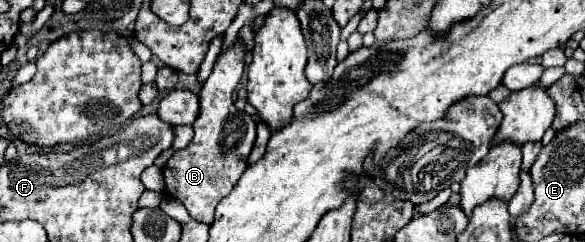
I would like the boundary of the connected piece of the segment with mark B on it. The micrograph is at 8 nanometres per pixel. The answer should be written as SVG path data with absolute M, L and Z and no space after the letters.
M236 40L232 50L218 56L208 82L200 90L200 116L194 122L194 138L186 148L176 150L162 170L166 192L180 200L194 220L204 224L214 222L216 204L234 188L246 170L246 160L256 140L256 120L244 110L238 110L234 102L234 88L244 72L244 56L246 52L240 40Z

